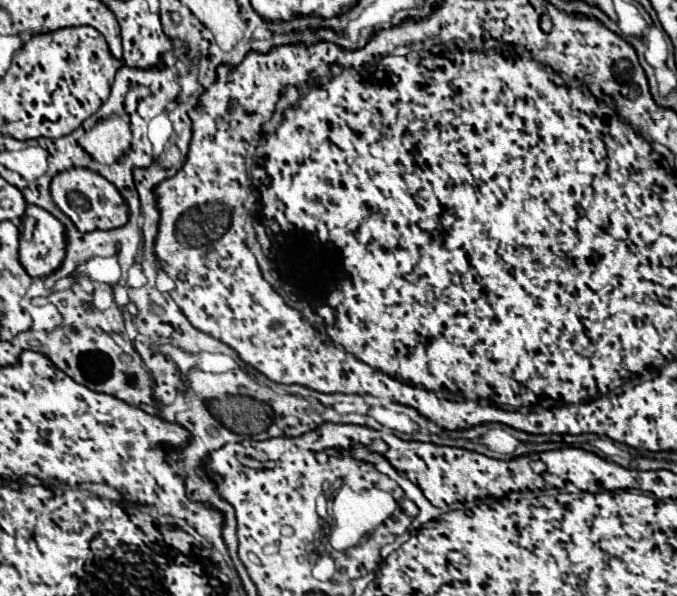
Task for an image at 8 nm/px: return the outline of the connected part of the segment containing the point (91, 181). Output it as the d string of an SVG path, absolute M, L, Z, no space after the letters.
M73 167L73 169L57 173L49 185L49 191L51 191L51 199L55 201L55 205L73 221L73 225L81 233L89 233L95 229L103 229L103 231L117 229L117 227L123 227L129 219L129 209L123 197L119 195L117 187L109 183L103 175L91 169Z

